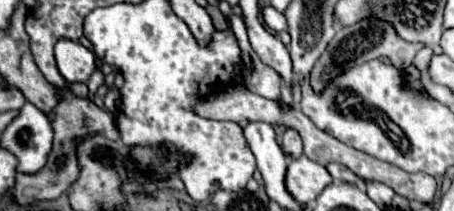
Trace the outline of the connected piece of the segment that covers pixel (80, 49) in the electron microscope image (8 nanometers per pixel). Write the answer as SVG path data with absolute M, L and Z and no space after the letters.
M60 39L54 47L56 65L60 75L68 83L86 83L88 77L94 73L94 59L92 51L72 39Z

